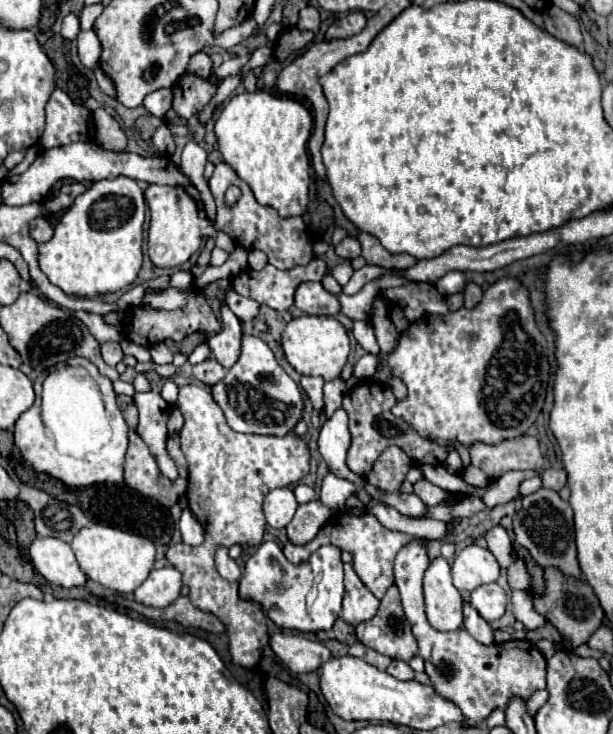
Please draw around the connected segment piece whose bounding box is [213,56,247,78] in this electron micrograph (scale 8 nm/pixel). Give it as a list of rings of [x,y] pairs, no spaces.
[[[243,56],[243,58],[231,58],[231,60],[223,62],[217,70],[213,70],[213,74],[221,76],[221,78],[225,78],[229,74],[237,74],[245,62],[247,62],[247,56]]]

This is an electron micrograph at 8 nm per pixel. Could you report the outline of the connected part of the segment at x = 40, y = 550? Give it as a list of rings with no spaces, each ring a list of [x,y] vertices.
[[[35,538],[29,554],[33,566],[47,582],[61,588],[85,586],[87,576],[81,572],[75,554],[67,542],[59,538]]]

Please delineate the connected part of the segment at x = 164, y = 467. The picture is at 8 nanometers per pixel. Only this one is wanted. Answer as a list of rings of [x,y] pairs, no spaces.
[[[137,392],[133,396],[135,406],[139,410],[139,428],[137,434],[143,438],[143,442],[149,446],[151,454],[157,460],[159,470],[163,472],[163,476],[167,476],[169,480],[177,480],[177,466],[173,464],[173,460],[169,458],[167,450],[165,450],[165,442],[167,442],[167,420],[171,414],[171,404],[167,404],[161,394],[157,392]]]

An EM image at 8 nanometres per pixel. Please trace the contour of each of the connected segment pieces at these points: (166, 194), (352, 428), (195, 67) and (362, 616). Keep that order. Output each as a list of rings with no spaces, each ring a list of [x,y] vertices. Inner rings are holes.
[[[151,184],[145,190],[145,202],[149,206],[149,258],[157,268],[175,268],[183,262],[187,262],[191,258],[191,254],[195,254],[201,246],[201,240],[211,236],[214,238],[216,245],[227,252],[235,250],[235,242],[227,236],[221,234],[213,228],[213,224],[207,218],[199,218],[197,212],[197,204],[195,200],[185,192],[185,188],[181,186],[157,186]]]
[[[361,380],[355,388],[351,388],[343,398],[343,408],[349,414],[349,432],[351,432],[351,448],[347,452],[347,468],[361,478],[367,478],[375,460],[387,446],[399,446],[415,464],[445,464],[449,450],[433,440],[421,438],[407,422],[393,416],[391,408],[395,406],[395,396],[389,386],[379,384],[375,380]]]
[[[197,52],[187,66],[189,74],[197,74],[201,78],[209,78],[211,76],[211,58],[205,52]]]
[[[345,564],[345,598],[343,598],[341,618],[347,624],[357,626],[361,622],[371,620],[377,614],[377,608],[379,608],[379,600],[361,582],[353,566]]]

